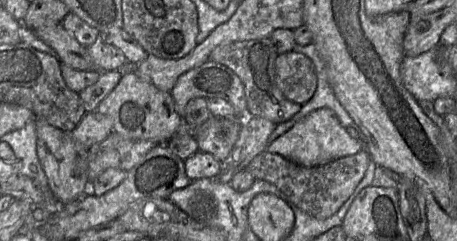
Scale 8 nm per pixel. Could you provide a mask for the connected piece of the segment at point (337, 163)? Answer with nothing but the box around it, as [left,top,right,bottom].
[246,148,371,219]

